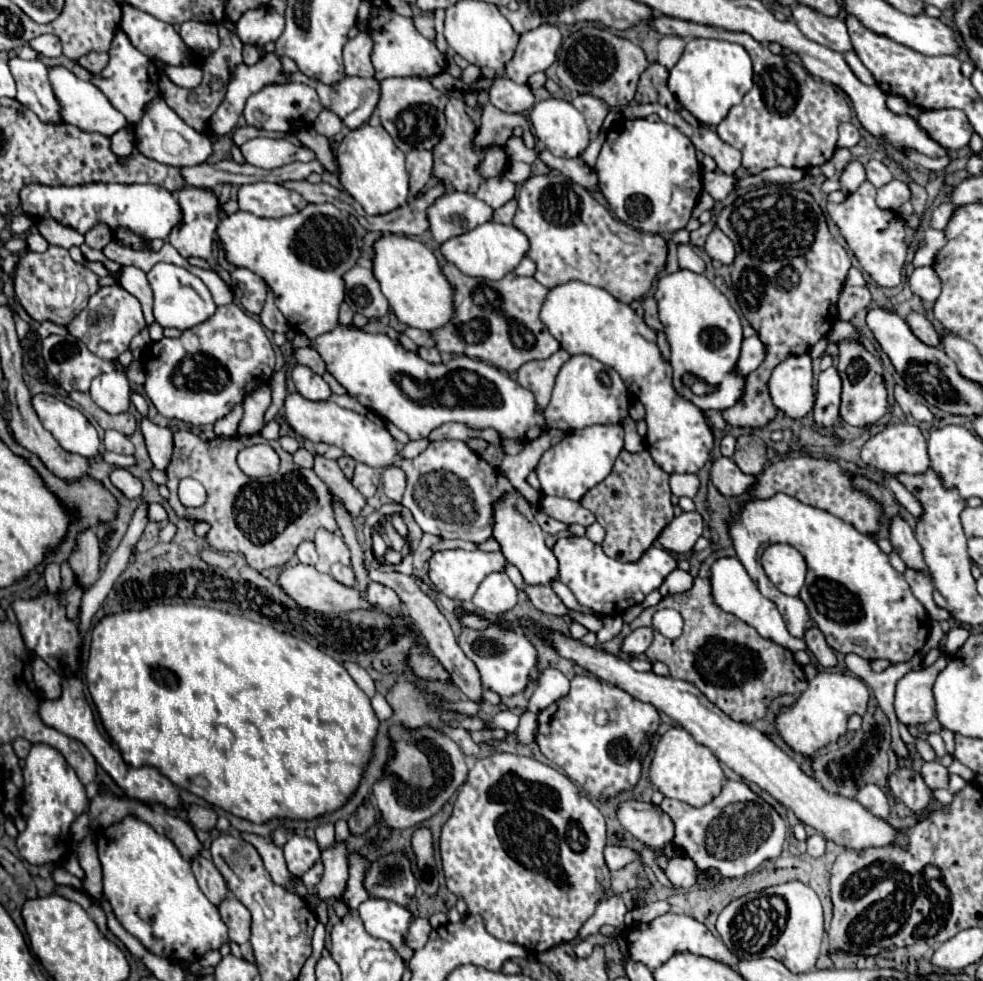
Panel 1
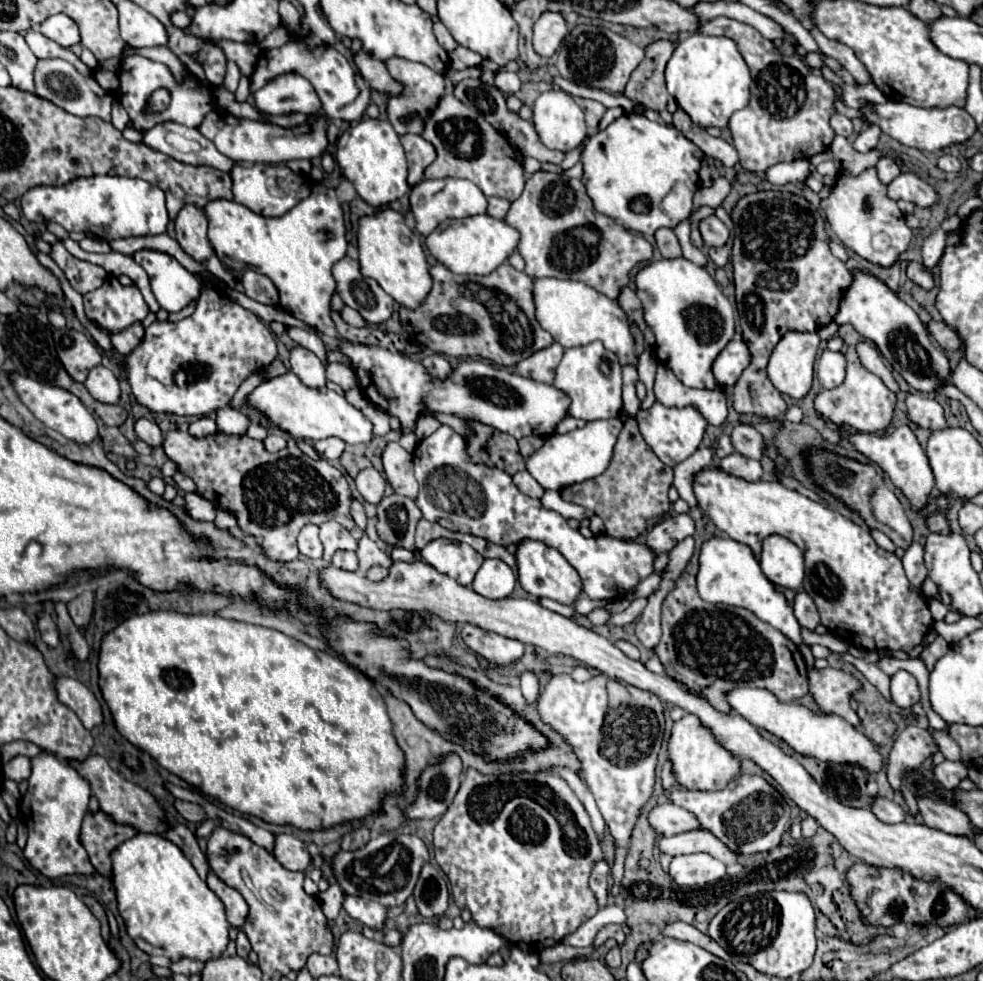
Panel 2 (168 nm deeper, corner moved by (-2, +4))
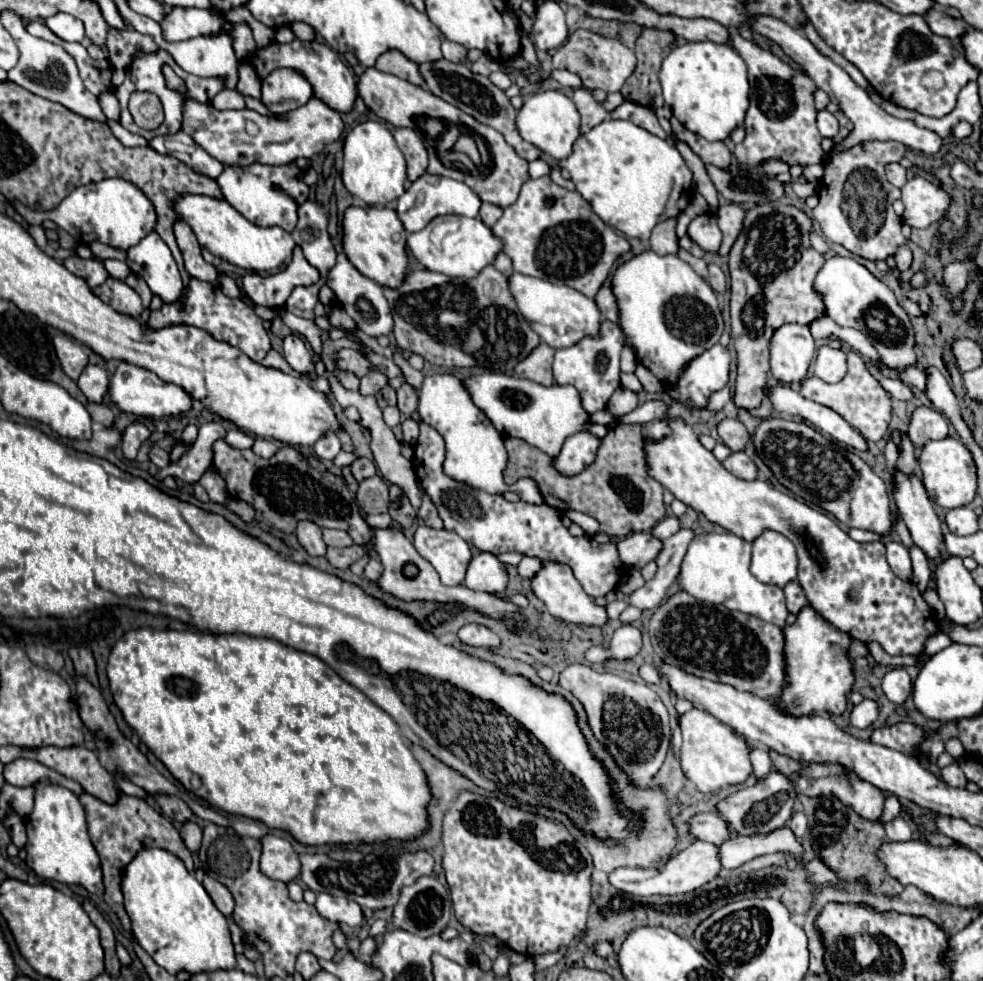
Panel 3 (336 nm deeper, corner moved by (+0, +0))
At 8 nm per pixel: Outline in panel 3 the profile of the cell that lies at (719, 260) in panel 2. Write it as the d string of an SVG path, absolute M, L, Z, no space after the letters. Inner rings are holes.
M726 204L726 206L720 206L718 212L716 212L716 218L718 218L718 226L722 230L722 246L720 246L720 254L726 256L732 248L732 244L736 242L738 234L740 234L740 228L742 228L742 222L744 222L744 214L746 210L738 204Z

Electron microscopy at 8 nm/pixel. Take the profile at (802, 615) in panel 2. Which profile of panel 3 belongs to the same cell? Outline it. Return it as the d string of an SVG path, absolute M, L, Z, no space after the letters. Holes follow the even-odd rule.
M796 580L788 582L782 590L784 590L784 594L786 594L786 606L788 606L788 612L798 614L798 612L802 610L802 606L808 604L808 600L806 600L806 596L804 596L804 592L802 592L802 588L800 588L800 584L798 584Z

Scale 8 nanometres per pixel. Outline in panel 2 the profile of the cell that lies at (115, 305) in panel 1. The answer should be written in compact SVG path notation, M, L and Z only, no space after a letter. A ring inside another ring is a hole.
M108 276L106 284L84 296L86 316L102 326L108 334L122 332L148 316L148 306L140 290L132 286L122 286L116 276Z

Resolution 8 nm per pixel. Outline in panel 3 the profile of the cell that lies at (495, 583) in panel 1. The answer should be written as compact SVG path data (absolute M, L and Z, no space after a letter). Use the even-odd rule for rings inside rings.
M478 552L472 556L464 586L476 592L504 592L508 584L508 574L504 564L490 552Z

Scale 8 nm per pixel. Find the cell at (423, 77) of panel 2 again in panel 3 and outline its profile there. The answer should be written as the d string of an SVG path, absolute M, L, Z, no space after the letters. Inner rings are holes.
M388 50L388 52L380 54L378 60L376 60L376 68L382 70L382 72L388 72L388 74L394 74L394 76L398 76L402 80L408 80L408 82L412 82L416 86L424 84L422 76L418 72L418 64L408 60L402 52Z

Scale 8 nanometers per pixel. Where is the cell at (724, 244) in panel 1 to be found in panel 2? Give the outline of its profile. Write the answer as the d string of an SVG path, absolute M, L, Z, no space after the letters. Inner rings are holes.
M714 214L704 218L698 226L700 226L700 234L702 234L706 246L716 246L718 248L718 246L724 246L730 238L728 226L724 222L720 222Z

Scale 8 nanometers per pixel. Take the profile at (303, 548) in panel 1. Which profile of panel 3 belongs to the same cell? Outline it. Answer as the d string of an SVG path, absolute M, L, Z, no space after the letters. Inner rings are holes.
M302 520L296 526L296 534L298 534L300 544L308 550L310 556L324 556L326 554L326 544L322 540L322 530L316 524L312 524L310 520Z

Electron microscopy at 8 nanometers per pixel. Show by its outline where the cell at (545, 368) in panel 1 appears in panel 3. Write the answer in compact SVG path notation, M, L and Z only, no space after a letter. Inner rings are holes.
M540 342L516 368L516 376L518 378L528 378L532 382L538 382L542 386L550 386L554 384L554 376L552 376L552 358L554 358L554 348L550 348L548 344Z

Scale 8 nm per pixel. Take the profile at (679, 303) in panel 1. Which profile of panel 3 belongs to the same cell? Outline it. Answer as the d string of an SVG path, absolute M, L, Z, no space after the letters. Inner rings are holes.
M646 250L642 254L632 256L624 264L620 264L612 274L612 292L616 296L616 302L620 304L620 330L626 336L626 344L636 352L638 362L646 366L664 384L674 382L680 370L690 360L712 348L720 340L720 334L724 330L722 312L718 308L712 288L676 254L658 256L656 252Z

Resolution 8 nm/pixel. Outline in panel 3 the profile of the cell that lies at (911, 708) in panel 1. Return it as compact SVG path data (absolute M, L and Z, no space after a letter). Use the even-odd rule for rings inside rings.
M894 668L882 678L882 690L894 704L902 704L912 694L912 680L904 668Z

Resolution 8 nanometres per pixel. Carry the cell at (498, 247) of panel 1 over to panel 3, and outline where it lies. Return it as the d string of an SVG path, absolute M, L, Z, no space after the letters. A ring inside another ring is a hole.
M438 216L428 222L428 226L420 232L414 232L406 240L414 258L426 268L452 278L472 278L478 276L480 270L496 258L502 250L502 242L492 234L492 230L480 218L466 216ZM446 224L456 224L454 232L446 232Z

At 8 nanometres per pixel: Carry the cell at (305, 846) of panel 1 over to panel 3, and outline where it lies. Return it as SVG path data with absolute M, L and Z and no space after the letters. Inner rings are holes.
M266 834L262 840L262 856L260 870L270 880L292 882L300 874L300 862L290 842L272 834Z

